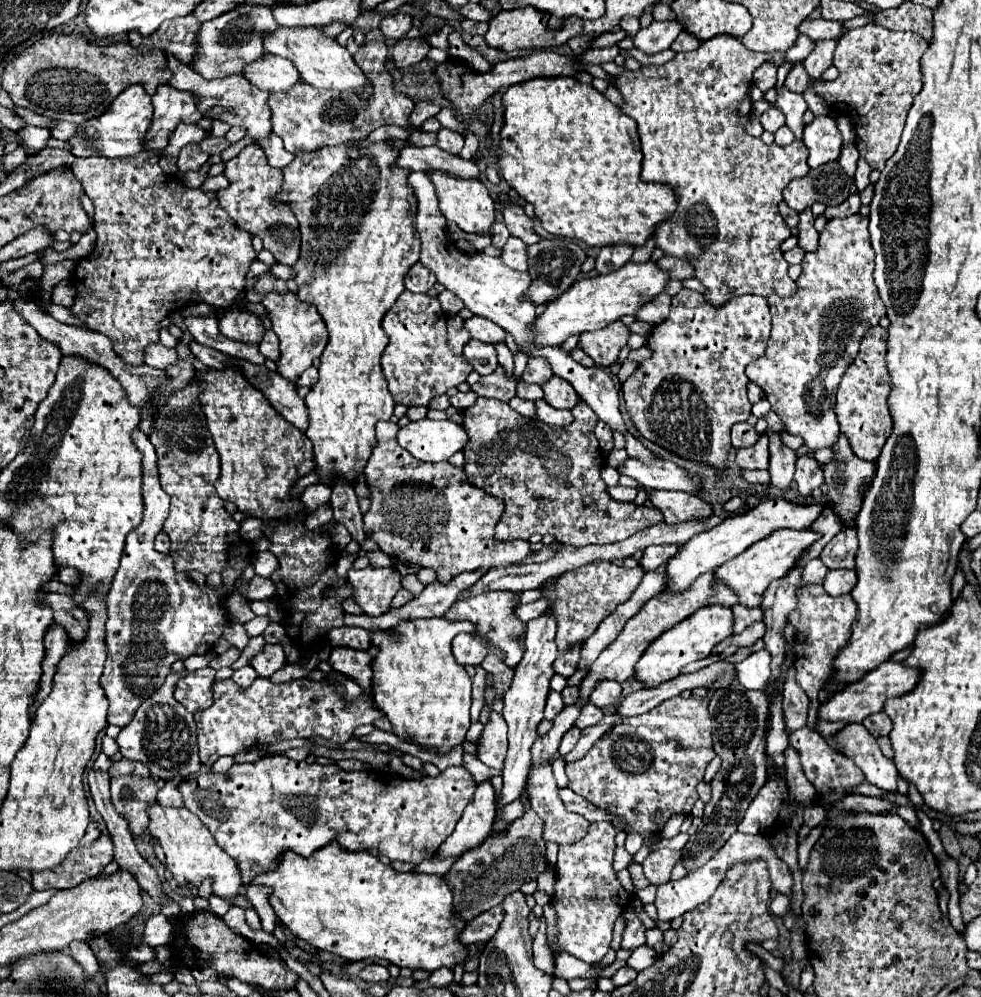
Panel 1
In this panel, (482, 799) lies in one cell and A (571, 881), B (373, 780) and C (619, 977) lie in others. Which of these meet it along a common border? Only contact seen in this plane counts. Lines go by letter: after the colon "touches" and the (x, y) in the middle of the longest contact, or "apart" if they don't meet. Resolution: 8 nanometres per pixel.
A: apart
B: touches (457, 821)
C: apart

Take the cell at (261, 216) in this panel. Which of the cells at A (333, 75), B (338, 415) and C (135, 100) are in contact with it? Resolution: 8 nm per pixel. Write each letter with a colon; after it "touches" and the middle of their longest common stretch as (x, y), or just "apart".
A: apart
B: touches (298, 228)
C: apart

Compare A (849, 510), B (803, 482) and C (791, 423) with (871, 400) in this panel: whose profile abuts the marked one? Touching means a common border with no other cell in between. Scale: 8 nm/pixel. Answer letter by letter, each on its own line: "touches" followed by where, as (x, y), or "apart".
A: touches (853, 449)
B: apart
C: touches (843, 375)

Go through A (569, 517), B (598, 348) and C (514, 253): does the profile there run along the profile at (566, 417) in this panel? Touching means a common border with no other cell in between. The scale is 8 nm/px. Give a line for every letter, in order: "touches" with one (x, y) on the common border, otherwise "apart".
A: touches (557, 426)
B: apart
C: apart

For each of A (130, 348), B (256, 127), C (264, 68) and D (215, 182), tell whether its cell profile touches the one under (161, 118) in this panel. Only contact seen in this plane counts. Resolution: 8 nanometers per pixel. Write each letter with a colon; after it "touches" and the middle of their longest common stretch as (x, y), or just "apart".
A: touches (151, 150)
B: touches (188, 93)
C: apart
D: apart

